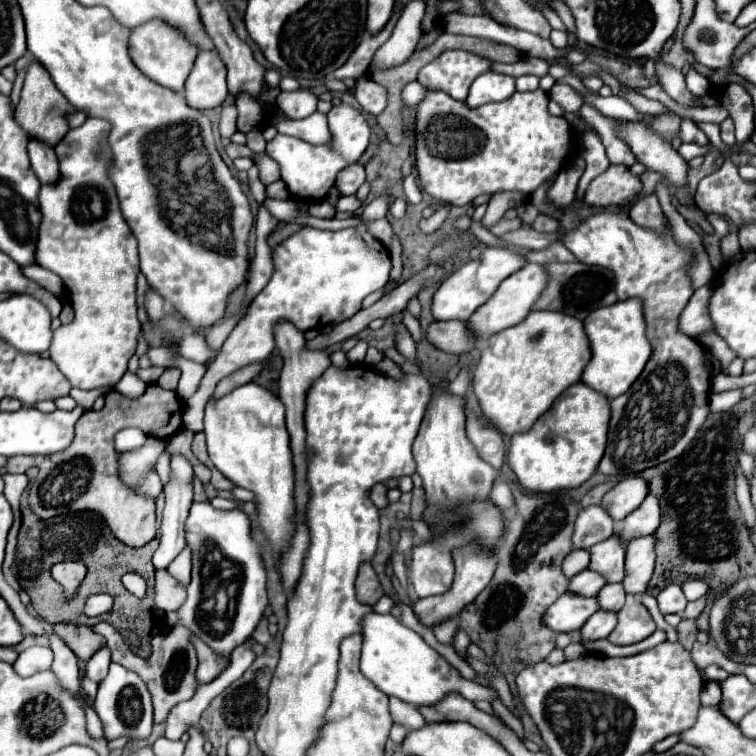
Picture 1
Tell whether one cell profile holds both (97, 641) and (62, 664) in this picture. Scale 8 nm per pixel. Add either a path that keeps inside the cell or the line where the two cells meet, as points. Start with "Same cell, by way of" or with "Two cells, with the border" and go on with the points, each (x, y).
Two cells, with the border (51, 631), (56, 633), (58, 637), (62, 638), (63, 641), (67, 643), (68, 647), (76, 654), (76, 657), (78, 657), (79, 662), (81, 664)

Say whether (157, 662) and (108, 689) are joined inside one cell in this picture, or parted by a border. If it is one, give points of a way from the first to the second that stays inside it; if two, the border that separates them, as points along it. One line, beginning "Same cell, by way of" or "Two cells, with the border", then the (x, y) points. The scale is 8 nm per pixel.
Two cells, with the border (120, 665), (135, 671), (146, 682), (153, 703), (154, 724)

